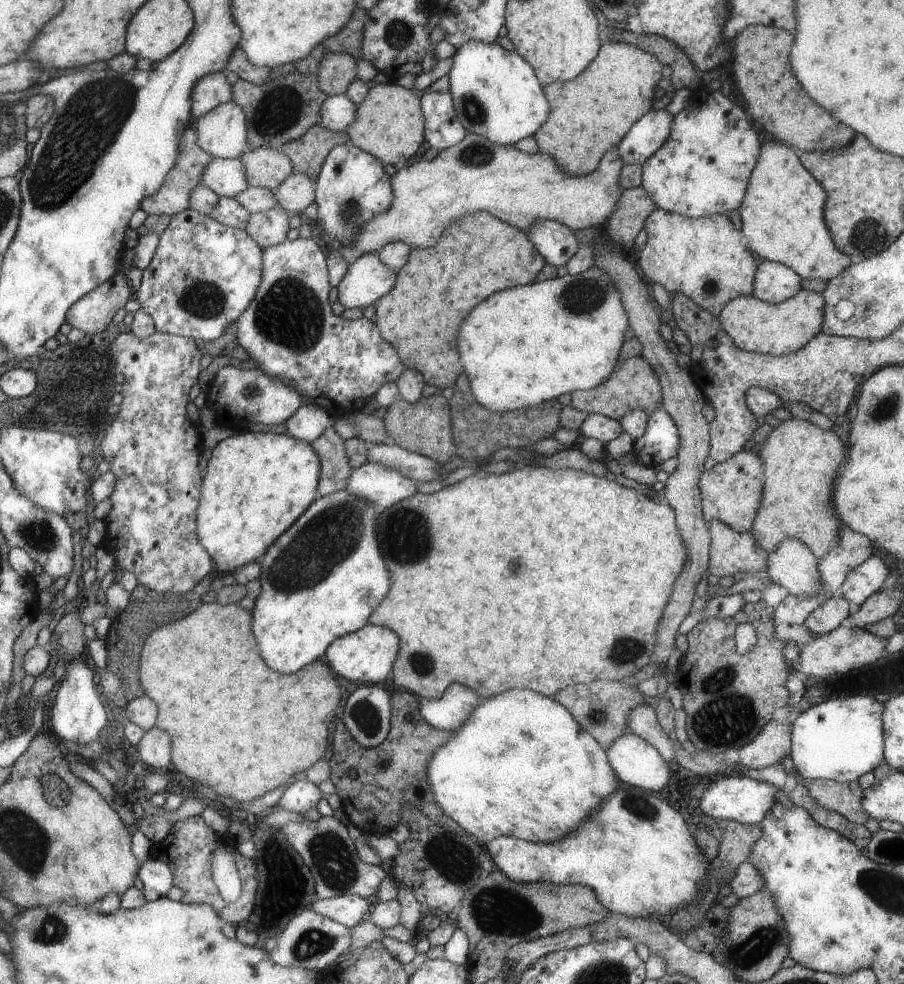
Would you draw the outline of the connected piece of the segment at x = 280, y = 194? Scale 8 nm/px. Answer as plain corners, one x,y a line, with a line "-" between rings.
294,173
273,191
278,208
291,215
303,215
304,210
315,202
314,182
306,174

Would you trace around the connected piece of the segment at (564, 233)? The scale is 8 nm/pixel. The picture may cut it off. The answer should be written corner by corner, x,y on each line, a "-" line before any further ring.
546,218
534,220
524,232
530,234
538,253
545,257
545,261
557,268
566,265
578,252
578,240
574,232
554,220

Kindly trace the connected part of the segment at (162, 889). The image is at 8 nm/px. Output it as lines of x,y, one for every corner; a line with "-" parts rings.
151,856
138,869
138,876
144,885
143,893
147,901
166,897
174,886
172,868
165,861
153,859

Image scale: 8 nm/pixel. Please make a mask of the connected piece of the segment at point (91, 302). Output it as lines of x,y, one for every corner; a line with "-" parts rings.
122,271
77,302
70,311
69,322
88,335
104,332
126,306
130,294
130,284

